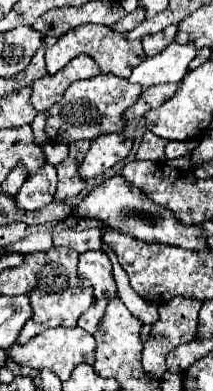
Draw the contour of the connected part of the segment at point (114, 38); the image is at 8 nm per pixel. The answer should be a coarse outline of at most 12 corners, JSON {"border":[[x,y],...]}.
{"border":[[104,25],[64,33],[46,49],[46,73],[90,55],[128,79],[146,59],[140,39]]}

